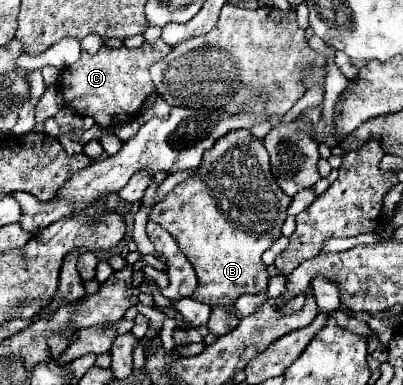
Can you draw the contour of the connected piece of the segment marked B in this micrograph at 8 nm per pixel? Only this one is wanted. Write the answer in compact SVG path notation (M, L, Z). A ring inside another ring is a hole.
M232 130L218 138L214 148L206 150L200 168L192 178L178 184L160 204L154 206L150 220L162 224L178 240L186 258L190 258L200 282L192 298L234 312L234 302L242 294L264 294L268 290L270 276L262 262L262 254L282 236L280 228L286 220L288 204L290 196L286 196L276 184L262 140L254 138L248 130Z

